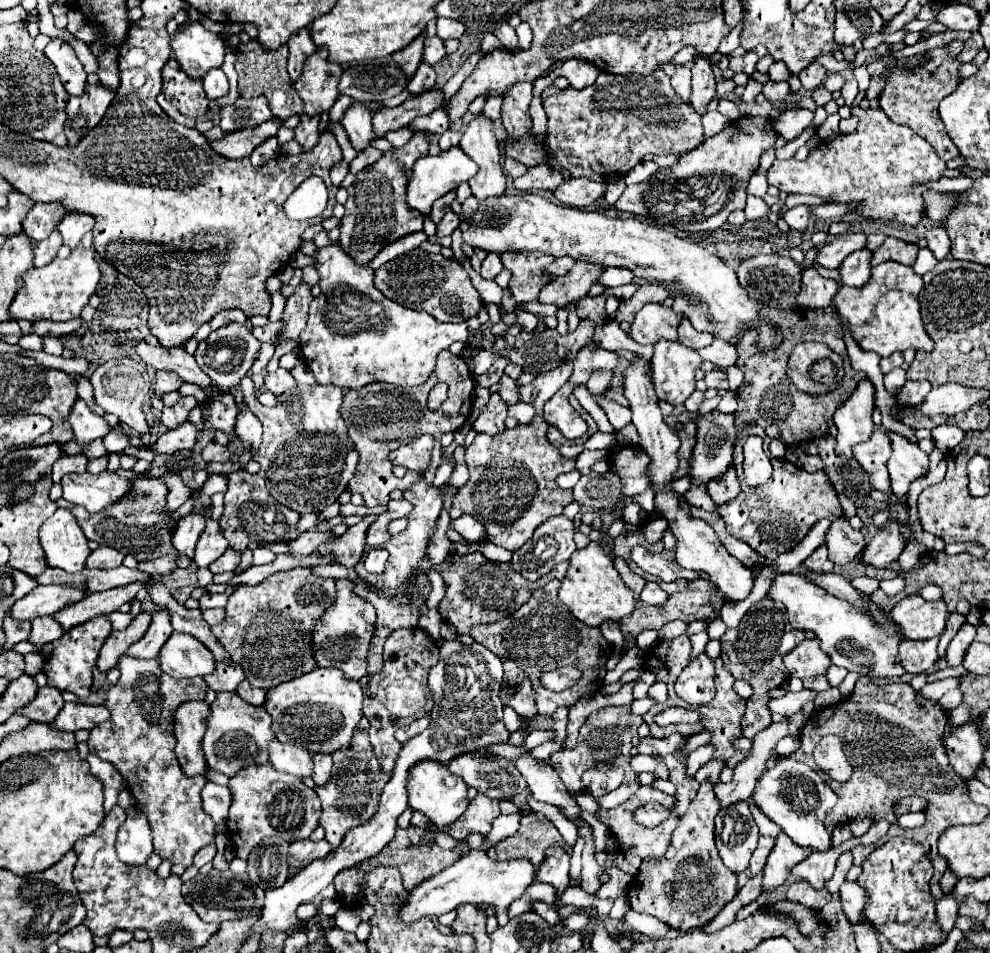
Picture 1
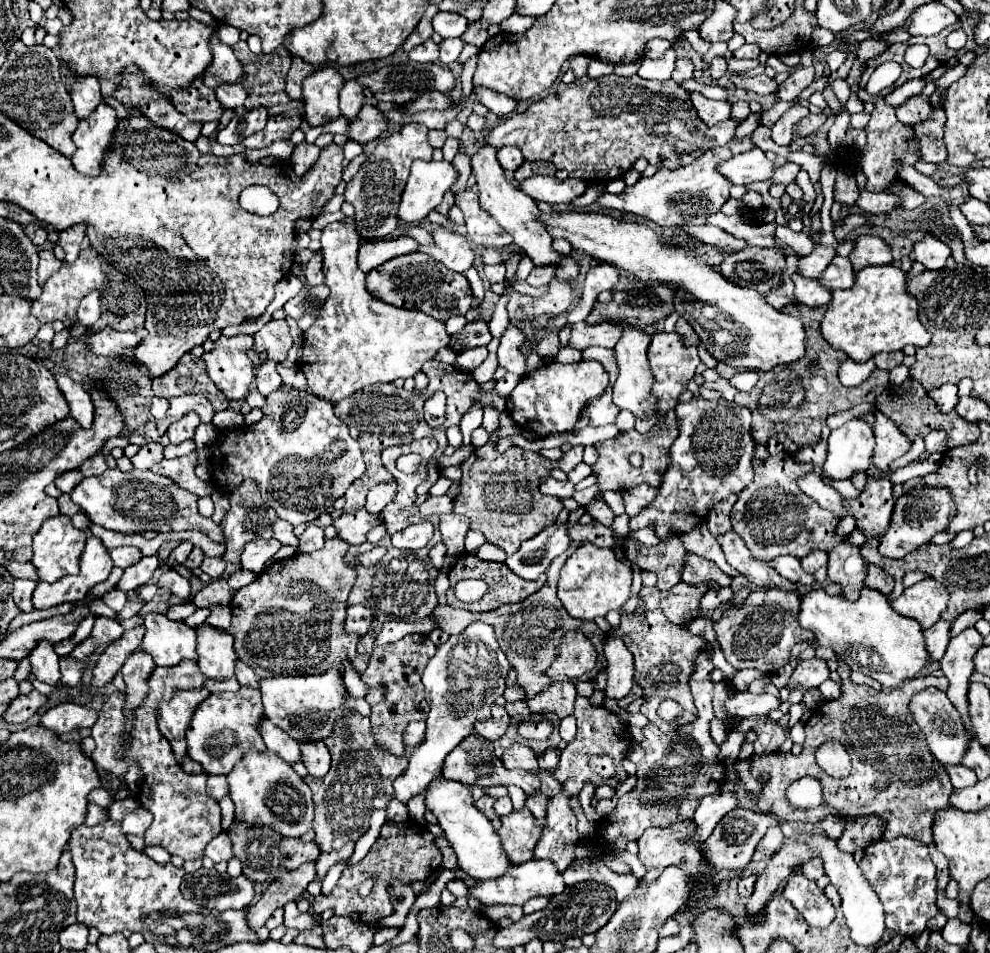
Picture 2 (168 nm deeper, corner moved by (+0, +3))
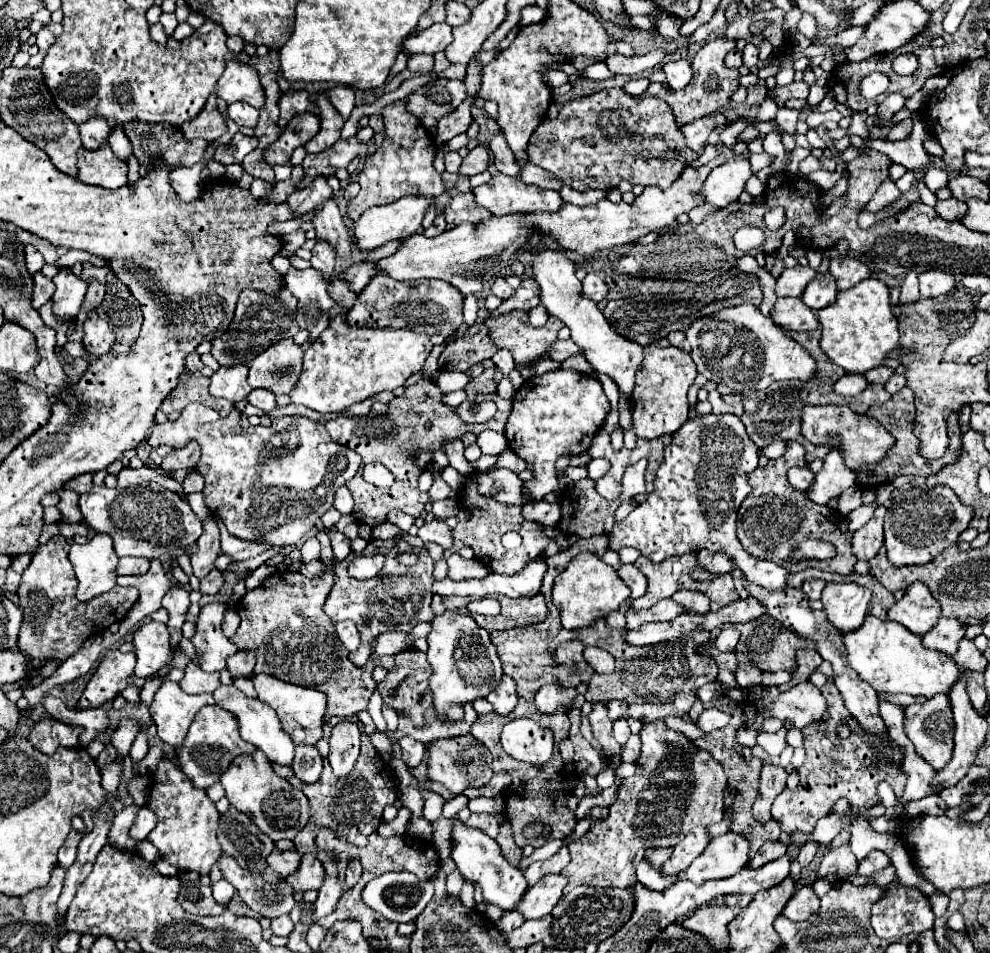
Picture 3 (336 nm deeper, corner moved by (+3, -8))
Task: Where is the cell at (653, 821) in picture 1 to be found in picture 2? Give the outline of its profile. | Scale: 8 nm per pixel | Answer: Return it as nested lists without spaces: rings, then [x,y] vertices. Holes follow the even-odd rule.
[[[699,651],[699,655],[695,655],[695,669],[689,675],[689,687],[698,715],[693,723],[669,733],[659,731],[653,723],[643,729],[645,739],[641,747],[645,749],[645,757],[637,765],[637,787],[619,799],[615,811],[601,821],[601,829],[597,833],[609,843],[617,843],[619,849],[625,849],[627,841],[637,841],[649,827],[667,827],[671,823],[691,819],[701,797],[715,793],[715,789],[723,785],[725,767],[717,759],[719,747],[713,743],[709,733],[710,721],[715,717],[711,707],[711,671],[711,655],[707,651]]]

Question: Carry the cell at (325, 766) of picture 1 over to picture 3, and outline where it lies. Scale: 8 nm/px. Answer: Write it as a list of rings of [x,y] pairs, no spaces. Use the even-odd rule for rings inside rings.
[[[296,746],[292,770],[306,784],[318,782],[318,778],[322,774],[322,756],[320,756],[318,748],[316,746]]]

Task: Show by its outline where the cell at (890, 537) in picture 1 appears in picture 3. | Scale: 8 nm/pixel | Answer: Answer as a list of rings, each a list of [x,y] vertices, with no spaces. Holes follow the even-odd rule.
[[[912,486],[908,490],[898,490],[892,494],[892,504],[884,516],[884,544],[888,560],[894,566],[926,564],[948,546],[956,544],[958,536],[968,528],[972,518],[972,506],[962,504],[948,486]]]

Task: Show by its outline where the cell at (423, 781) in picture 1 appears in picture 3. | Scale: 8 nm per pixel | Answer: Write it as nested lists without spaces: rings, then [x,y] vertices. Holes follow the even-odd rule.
[[[452,818],[452,822],[454,822],[452,860],[456,862],[462,876],[466,880],[478,882],[482,886],[486,902],[502,908],[504,912],[514,910],[516,902],[520,902],[520,898],[524,896],[524,890],[528,890],[528,882],[526,882],[522,870],[518,870],[516,866],[506,862],[506,858],[500,854],[500,846],[498,846],[496,840],[488,838],[484,832],[480,832],[476,828],[464,826],[464,822],[460,822],[458,818]]]

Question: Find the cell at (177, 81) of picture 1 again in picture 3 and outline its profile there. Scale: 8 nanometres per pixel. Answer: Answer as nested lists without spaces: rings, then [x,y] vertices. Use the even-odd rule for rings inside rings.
[[[212,94],[208,98],[204,110],[194,120],[186,122],[180,130],[184,132],[184,138],[188,138],[188,140],[192,140],[192,138],[204,138],[208,142],[216,142],[228,130],[222,114],[218,112],[216,94]]]

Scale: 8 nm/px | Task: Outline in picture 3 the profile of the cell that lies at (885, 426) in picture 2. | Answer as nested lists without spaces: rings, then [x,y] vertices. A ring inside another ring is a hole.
[[[804,406],[802,408],[802,436],[816,446],[828,446],[830,450],[842,450],[844,464],[848,468],[860,468],[862,464],[878,462],[894,446],[894,438],[874,418],[852,412],[848,406]],[[836,436],[838,440],[828,440]]]

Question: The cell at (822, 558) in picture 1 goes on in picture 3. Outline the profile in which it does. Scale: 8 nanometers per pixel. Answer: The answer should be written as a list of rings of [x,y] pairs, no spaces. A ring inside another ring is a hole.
[[[806,580],[802,584],[802,592],[808,596],[808,600],[818,600],[822,590],[824,590],[824,586],[826,586],[824,580]]]

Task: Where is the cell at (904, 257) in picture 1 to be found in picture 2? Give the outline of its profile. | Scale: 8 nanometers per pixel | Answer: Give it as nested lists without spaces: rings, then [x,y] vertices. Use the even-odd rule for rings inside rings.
[[[859,237],[857,247],[849,255],[849,259],[855,271],[861,271],[869,265],[889,265],[893,261],[893,249],[881,237]]]

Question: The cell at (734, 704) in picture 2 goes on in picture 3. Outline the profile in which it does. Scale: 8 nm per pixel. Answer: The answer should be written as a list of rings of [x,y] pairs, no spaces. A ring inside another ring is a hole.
[[[708,708],[708,710],[702,710],[702,714],[694,720],[694,724],[704,732],[704,734],[710,734],[722,726],[726,726],[730,720],[728,714],[716,710],[716,708]]]

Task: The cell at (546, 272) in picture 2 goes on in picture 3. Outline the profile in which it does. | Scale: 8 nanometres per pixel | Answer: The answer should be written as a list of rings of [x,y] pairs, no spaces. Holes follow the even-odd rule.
[[[528,278],[528,280],[522,280],[518,290],[508,300],[504,300],[494,312],[488,312],[484,318],[510,314],[512,310],[526,310],[528,312],[528,310],[536,308],[538,304],[540,304],[540,286],[536,286],[534,278]]]

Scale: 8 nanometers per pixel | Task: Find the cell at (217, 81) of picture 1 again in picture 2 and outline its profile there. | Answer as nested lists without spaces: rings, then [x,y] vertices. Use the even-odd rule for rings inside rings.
[[[221,83],[219,87],[215,87],[215,95],[217,95],[219,103],[225,109],[233,109],[233,107],[243,105],[243,101],[247,97],[247,93],[243,91],[243,87],[237,85],[237,83]]]

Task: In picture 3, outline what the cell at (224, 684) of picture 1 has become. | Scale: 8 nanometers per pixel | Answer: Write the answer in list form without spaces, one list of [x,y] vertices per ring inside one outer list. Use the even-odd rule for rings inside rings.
[[[214,600],[202,606],[196,618],[196,634],[192,636],[192,644],[198,652],[198,664],[204,672],[222,672],[226,668],[226,658],[234,654],[238,648],[222,634],[224,612],[228,606],[220,600]]]

